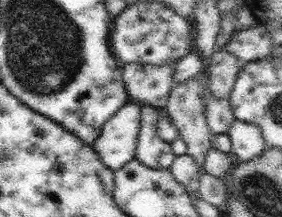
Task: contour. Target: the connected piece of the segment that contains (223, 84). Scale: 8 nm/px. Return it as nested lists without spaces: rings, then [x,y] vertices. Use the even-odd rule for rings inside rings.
[[[219,49],[206,62],[208,76],[208,95],[214,98],[229,98],[239,70],[241,60],[227,49]]]

